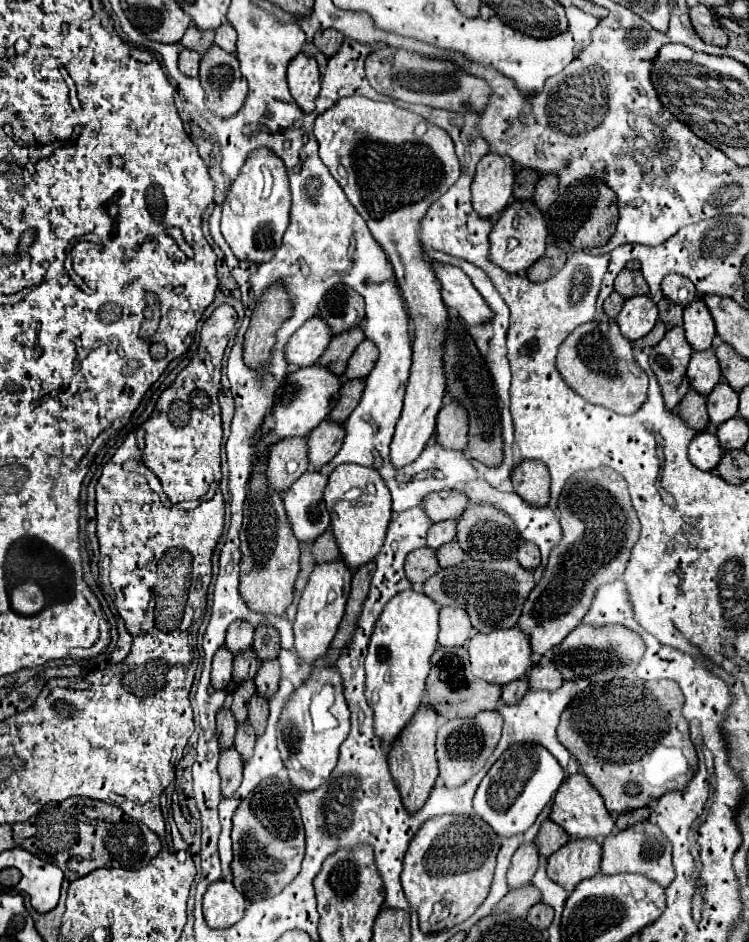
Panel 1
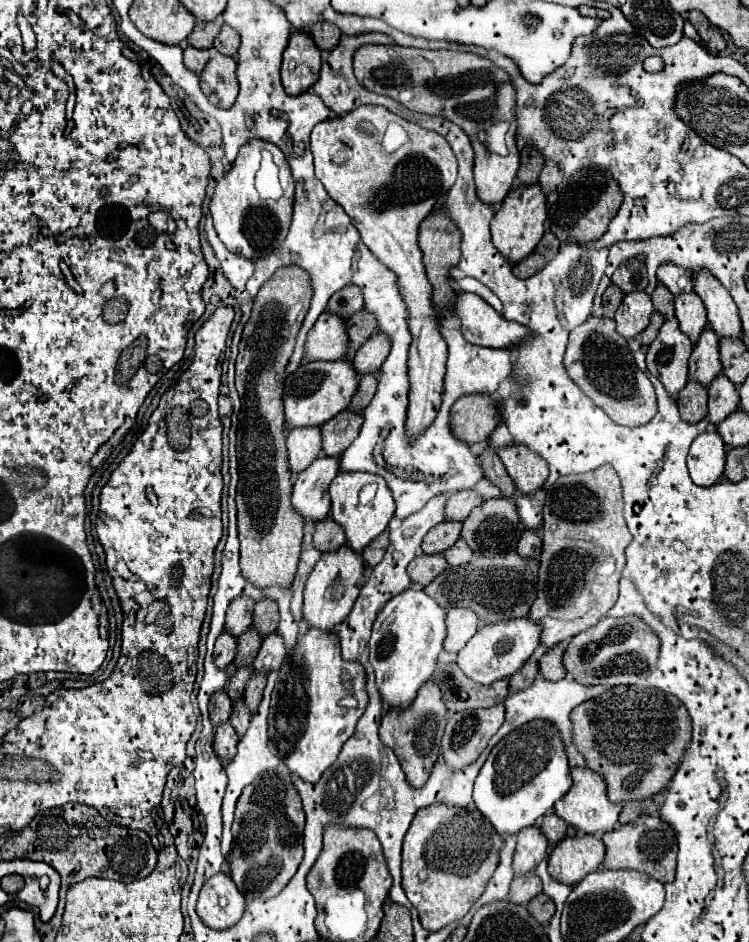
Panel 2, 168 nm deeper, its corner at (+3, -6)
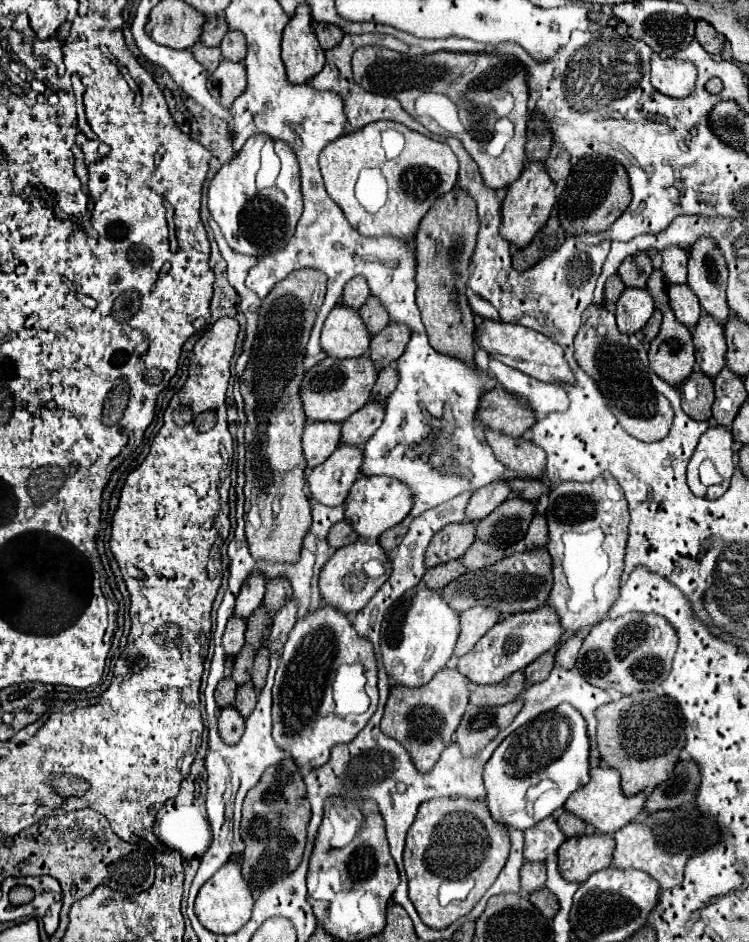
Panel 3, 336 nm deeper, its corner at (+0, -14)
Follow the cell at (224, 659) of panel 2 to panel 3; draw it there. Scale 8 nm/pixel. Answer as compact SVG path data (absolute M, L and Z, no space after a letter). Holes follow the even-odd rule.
M232 615L226 623L226 631L222 639L226 655L238 655L238 651L244 647L244 633L246 633L246 619Z

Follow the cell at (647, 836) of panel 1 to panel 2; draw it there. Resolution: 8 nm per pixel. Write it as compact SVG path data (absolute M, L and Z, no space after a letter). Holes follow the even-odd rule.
M641 817L635 823L627 823L603 835L605 843L605 869L633 869L641 873L649 873L653 879L661 883L671 883L675 879L675 857L677 857L677 841L673 829L661 821L659 817Z

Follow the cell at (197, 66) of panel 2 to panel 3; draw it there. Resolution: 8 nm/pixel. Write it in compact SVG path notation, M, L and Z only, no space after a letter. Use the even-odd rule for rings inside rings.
M200 41L192 47L192 53L194 53L196 61L202 63L208 73L212 73L218 67L218 63L222 61L222 51L218 47L206 47Z

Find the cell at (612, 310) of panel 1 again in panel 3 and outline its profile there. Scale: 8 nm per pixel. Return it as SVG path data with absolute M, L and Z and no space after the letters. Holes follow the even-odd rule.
M612 275L608 281L606 281L606 289L604 289L604 305L612 311L614 309L614 305L616 305L616 301L618 301L618 297L622 295L622 291L624 291L624 283L622 283L622 279L618 277L618 275Z

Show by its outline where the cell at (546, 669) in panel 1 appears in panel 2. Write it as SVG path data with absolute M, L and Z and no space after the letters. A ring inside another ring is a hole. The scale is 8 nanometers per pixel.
M559 645L547 649L547 653L539 659L539 675L547 681L561 681L565 677L561 657L563 657L563 649Z

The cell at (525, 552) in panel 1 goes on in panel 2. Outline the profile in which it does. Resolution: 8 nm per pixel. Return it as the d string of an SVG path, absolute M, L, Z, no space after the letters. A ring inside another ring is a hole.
M525 531L517 543L517 555L519 557L531 557L537 559L541 555L541 539L537 531Z

